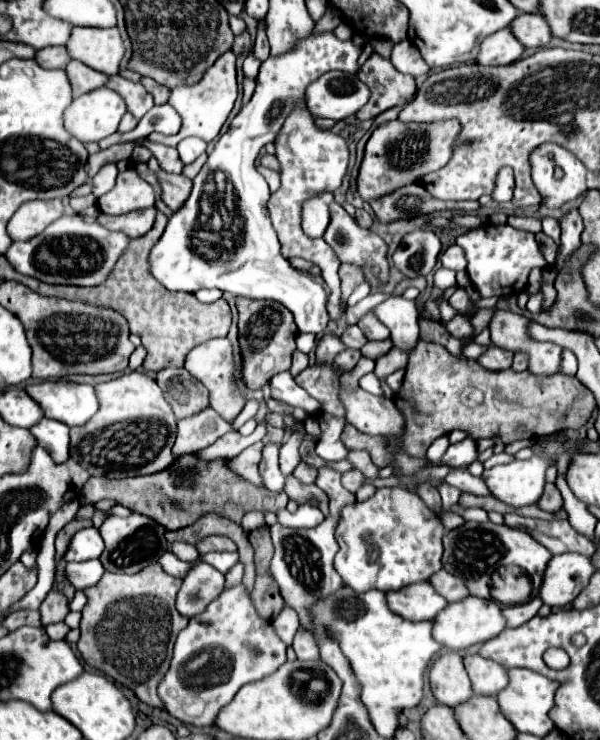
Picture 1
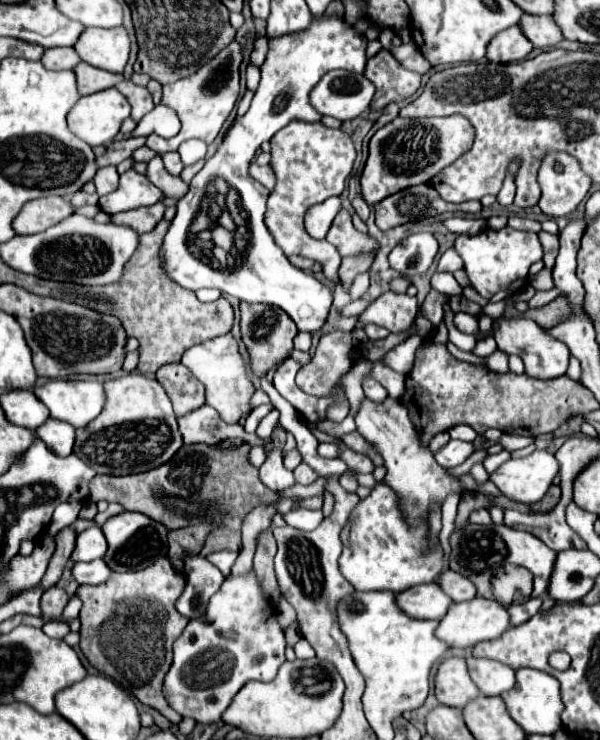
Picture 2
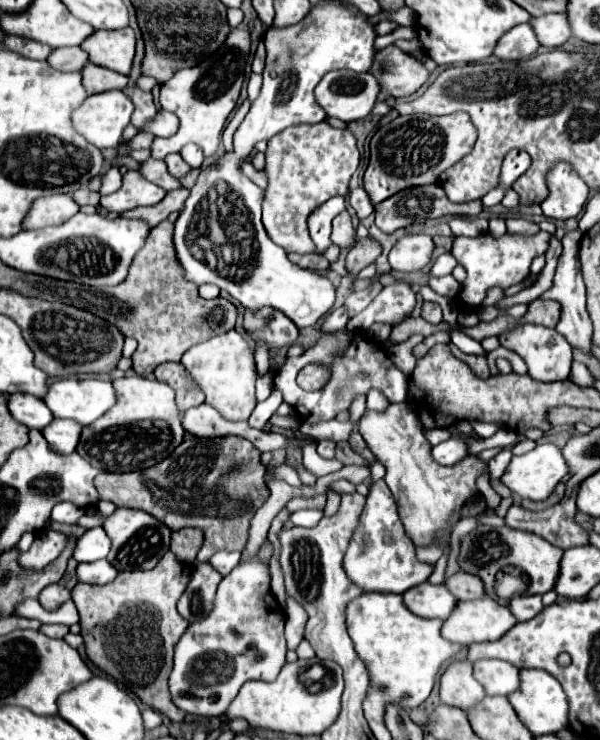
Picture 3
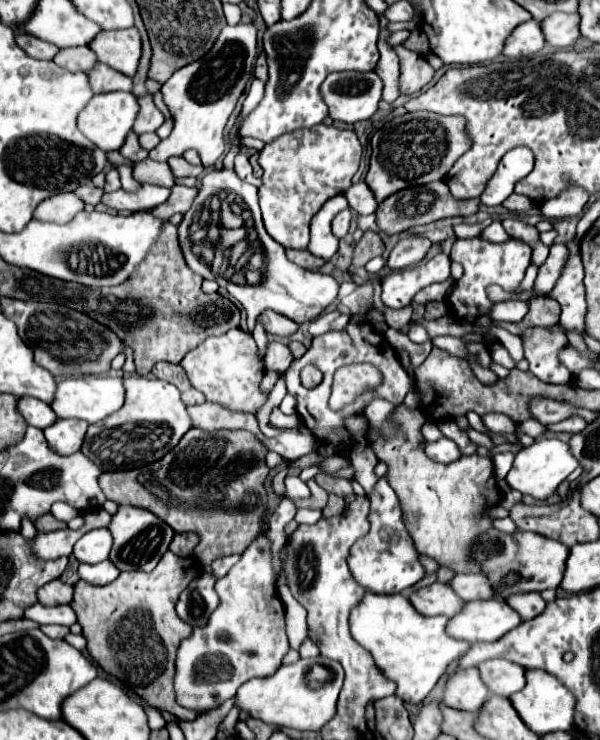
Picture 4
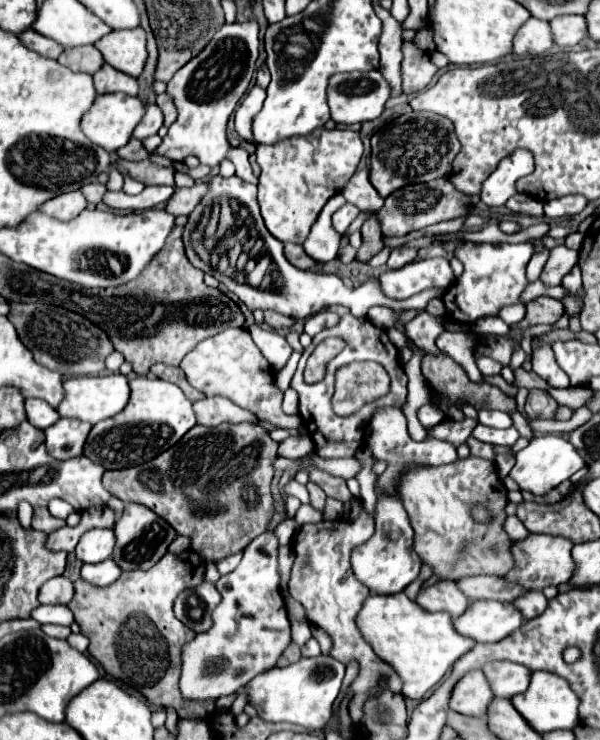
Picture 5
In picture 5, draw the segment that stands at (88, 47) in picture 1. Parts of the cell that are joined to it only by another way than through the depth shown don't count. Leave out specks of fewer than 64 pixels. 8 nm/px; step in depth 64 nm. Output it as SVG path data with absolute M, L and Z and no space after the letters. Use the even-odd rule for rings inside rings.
M142 28L134 30L112 30L94 44L104 62L112 68L138 78L146 62L146 36Z

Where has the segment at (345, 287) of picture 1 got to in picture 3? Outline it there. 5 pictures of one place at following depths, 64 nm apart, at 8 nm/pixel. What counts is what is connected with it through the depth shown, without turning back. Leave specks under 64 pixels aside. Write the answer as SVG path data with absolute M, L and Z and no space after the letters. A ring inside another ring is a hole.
M362 238L346 256L348 274L358 274L362 268L370 266L380 256L380 244L372 238Z

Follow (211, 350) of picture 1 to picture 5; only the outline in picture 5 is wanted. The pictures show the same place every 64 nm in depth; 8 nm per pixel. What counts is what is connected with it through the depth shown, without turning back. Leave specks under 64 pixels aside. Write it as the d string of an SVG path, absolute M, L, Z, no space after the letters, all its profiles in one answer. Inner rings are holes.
M230 328L206 338L182 360L180 368L196 390L206 396L224 396L232 400L236 406L256 414L262 424L286 430L296 430L302 424L300 416L286 416L282 412L282 392L274 384L270 364L254 344L250 332L244 328Z

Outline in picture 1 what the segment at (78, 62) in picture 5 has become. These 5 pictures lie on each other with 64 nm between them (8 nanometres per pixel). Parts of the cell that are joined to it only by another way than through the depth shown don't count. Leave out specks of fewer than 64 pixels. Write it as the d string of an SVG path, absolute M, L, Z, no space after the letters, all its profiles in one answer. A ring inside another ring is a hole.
M50 46L50 48L36 50L34 60L36 60L42 68L62 68L62 66L66 66L66 62L70 60L70 56L66 54L66 48L64 48L64 46Z

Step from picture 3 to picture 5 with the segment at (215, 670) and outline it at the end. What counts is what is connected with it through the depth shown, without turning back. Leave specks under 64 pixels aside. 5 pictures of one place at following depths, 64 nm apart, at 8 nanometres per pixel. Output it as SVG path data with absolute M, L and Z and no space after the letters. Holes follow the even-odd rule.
M264 532L254 538L246 548L242 562L230 574L222 576L216 582L216 588L222 596L222 602L212 612L212 628L208 632L196 634L194 640L182 646L182 674L180 674L180 692L184 700L218 700L222 696L238 692L254 676L268 672L276 666L278 658L290 644L290 622L286 614L284 596L278 588L278 540L274 532Z

